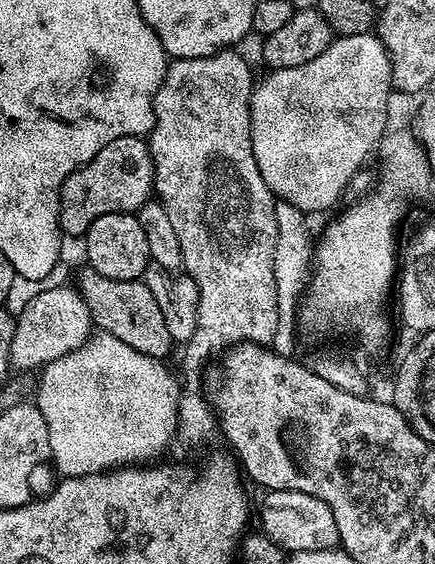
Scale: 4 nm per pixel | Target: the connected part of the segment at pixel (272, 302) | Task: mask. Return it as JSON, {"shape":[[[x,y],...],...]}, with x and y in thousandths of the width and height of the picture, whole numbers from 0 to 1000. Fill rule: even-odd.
{"shape":[[[538,85],[513,87],[478,101],[453,105],[425,105],[423,101],[395,106],[384,119],[384,131],[361,168],[356,170],[356,223],[343,238],[347,280],[356,289],[356,342],[372,358],[379,374],[386,376],[407,410],[407,422],[421,447],[421,472],[437,493],[453,507],[457,523],[457,557],[453,559],[453,580],[444,601],[428,613],[430,654],[448,661],[492,626],[510,628],[531,617],[561,606],[607,615],[621,613],[628,594],[637,587],[641,551],[637,548],[637,495],[628,484],[628,452],[637,438],[637,388],[632,387],[632,358],[637,355],[623,333],[600,317],[600,303],[591,296],[591,282],[582,275],[582,246],[577,245],[577,167],[582,163],[582,142],[577,144],[577,122],[554,96],[540,94]]]}

